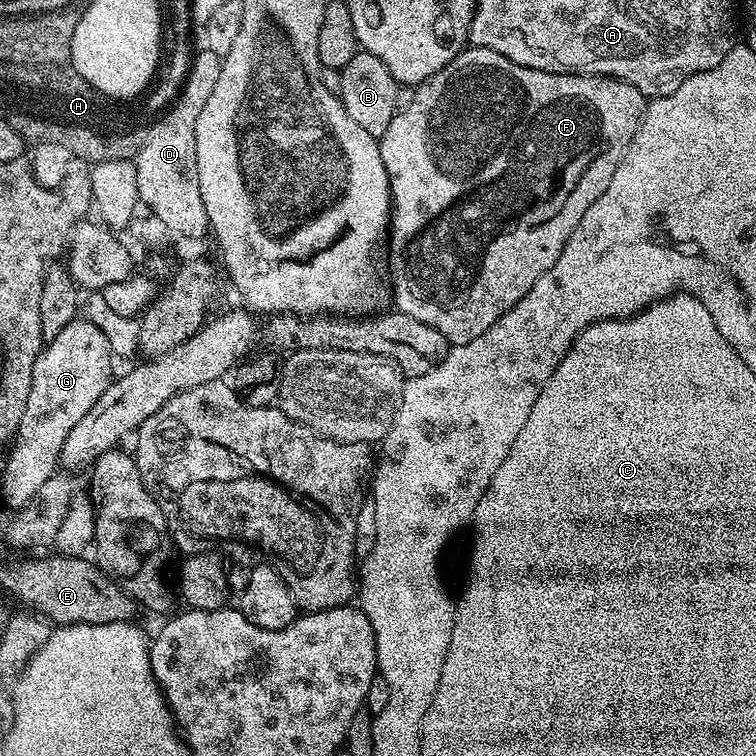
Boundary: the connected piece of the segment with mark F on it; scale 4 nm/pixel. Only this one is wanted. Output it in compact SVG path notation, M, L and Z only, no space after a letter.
M465 47L464 51L458 53L446 67L438 70L438 74L434 74L429 80L424 81L415 89L416 92L408 100L408 105L401 107L397 111L396 116L390 122L390 126L386 126L386 134L379 137L378 143L380 153L382 154L382 162L386 166L386 174L390 182L390 190L392 191L392 211L390 213L390 227L386 232L386 248L388 244L388 272L392 275L392 284L390 280L390 296L396 299L394 304L395 311L402 314L410 314L410 318L418 318L418 322L426 322L426 326L434 326L434 330L438 330L446 339L449 345L469 344L474 342L474 338L478 338L482 334L486 334L486 330L490 330L490 326L494 326L494 322L498 322L498 318L502 318L502 314L506 314L514 306L518 306L518 302L522 302L522 298L526 298L526 294L534 286L534 282L538 282L538 278L542 278L542 274L546 274L546 270L550 270L550 266L554 266L554 262L558 262L558 254L562 254L562 250L566 246L568 239L562 232L538 232L542 230L542 226L546 226L552 220L546 220L552 214L560 214L564 210L564 204L567 200L575 197L576 187L586 180L586 170L590 170L590 158L594 158L594 154L599 156L605 154L620 154L625 148L630 146L630 142L638 134L640 123L644 117L646 107L646 98L634 87L624 80L616 80L612 76L577 76L571 72L547 72L546 70L534 70L527 68L516 62L510 62L510 58L506 58L502 54L498 54L494 50L486 50L485 48Z

